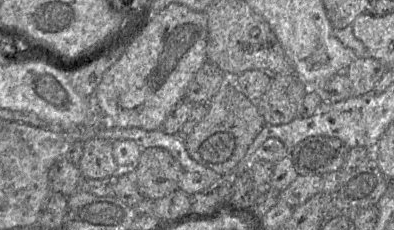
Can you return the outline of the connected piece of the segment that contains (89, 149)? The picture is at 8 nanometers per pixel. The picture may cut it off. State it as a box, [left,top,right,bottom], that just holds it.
[77,138,119,179]

